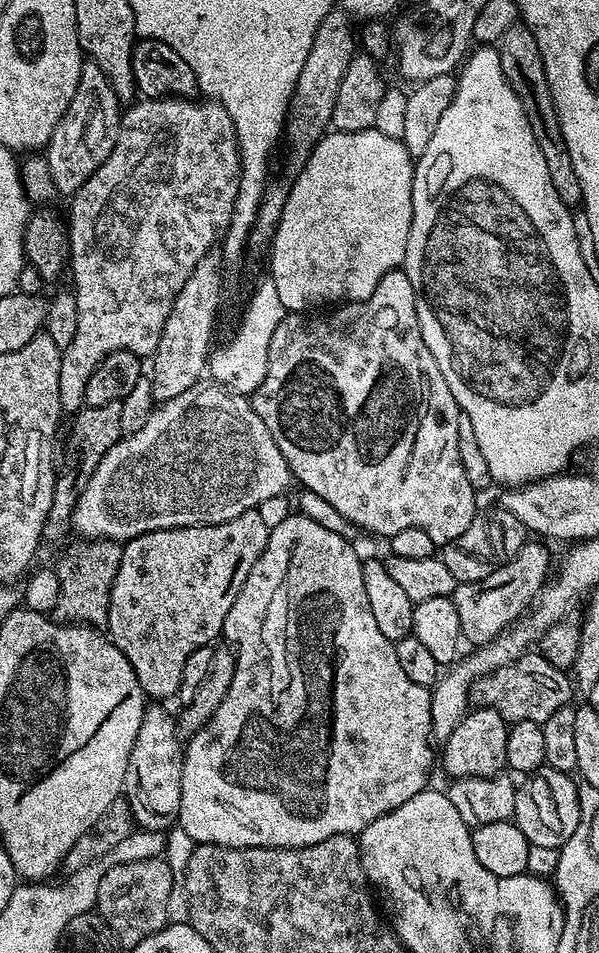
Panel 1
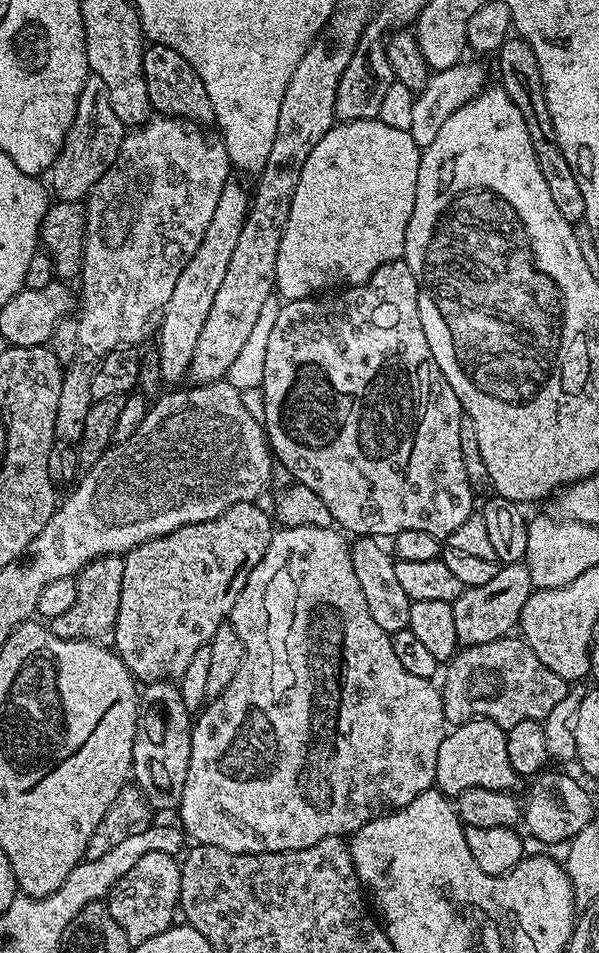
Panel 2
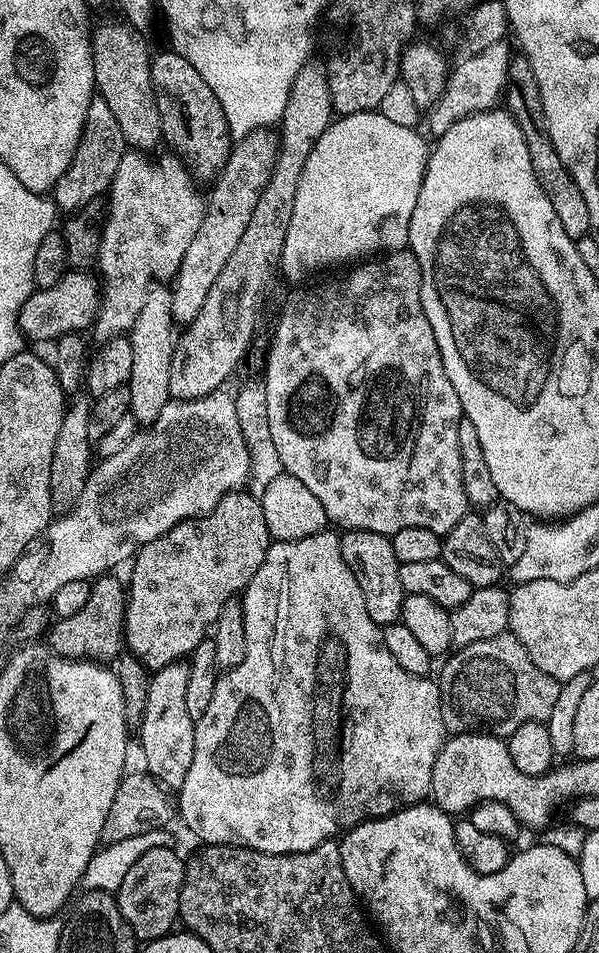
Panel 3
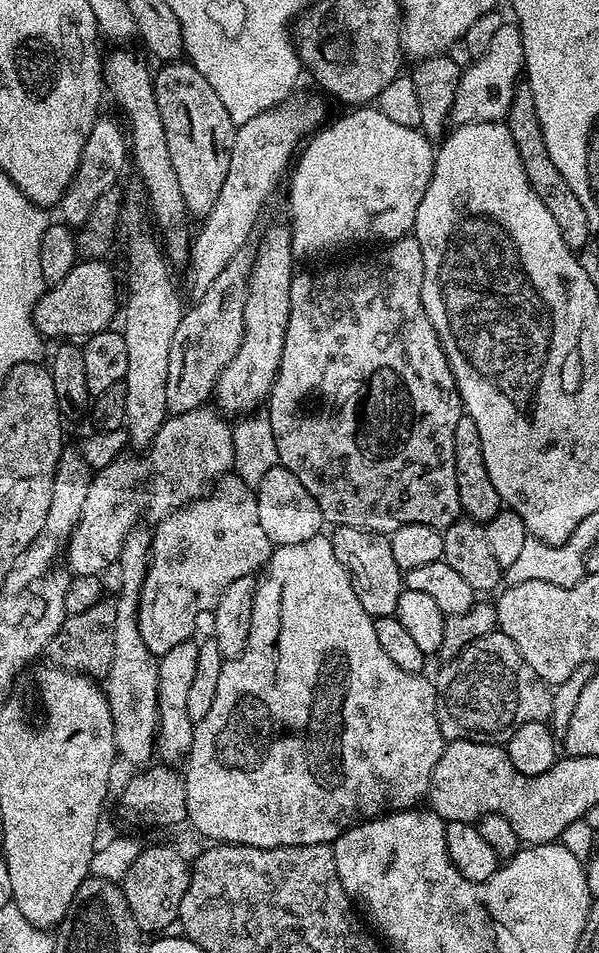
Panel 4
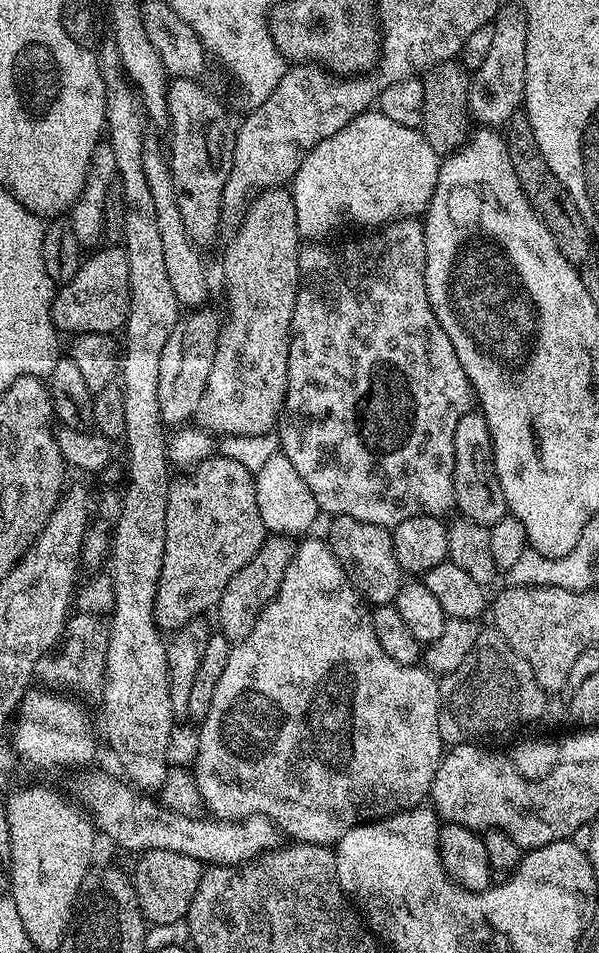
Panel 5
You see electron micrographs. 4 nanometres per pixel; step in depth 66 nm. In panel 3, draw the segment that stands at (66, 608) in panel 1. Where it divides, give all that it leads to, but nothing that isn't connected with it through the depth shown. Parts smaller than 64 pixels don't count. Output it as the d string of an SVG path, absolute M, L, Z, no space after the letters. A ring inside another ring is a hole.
M105 574L96 577L91 581L91 585L90 598L86 598L82 610L78 610L78 614L70 614L70 618L57 619L52 633L46 637L46 643L49 648L63 656L112 662L126 648L124 642L124 615L128 605L126 584L123 579L119 580L116 574Z

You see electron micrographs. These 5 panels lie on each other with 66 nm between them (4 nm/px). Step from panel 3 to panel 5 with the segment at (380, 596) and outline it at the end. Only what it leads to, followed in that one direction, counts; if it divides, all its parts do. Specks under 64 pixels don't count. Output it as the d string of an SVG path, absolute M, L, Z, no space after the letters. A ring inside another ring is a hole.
M337 516L331 523L326 533L328 545L356 591L369 605L392 604L402 583L402 573L394 558L391 531L349 516Z

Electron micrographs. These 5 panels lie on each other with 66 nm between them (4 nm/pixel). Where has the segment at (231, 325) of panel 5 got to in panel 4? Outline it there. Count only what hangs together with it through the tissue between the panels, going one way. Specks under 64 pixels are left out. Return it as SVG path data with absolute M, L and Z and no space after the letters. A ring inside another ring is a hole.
M287 223L276 224L265 234L260 249L255 249L252 273L248 275L242 342L238 346L238 354L230 358L216 383L215 407L229 417L240 418L255 413L267 401L268 393L274 386L290 318L290 282L294 275L292 260L291 227Z

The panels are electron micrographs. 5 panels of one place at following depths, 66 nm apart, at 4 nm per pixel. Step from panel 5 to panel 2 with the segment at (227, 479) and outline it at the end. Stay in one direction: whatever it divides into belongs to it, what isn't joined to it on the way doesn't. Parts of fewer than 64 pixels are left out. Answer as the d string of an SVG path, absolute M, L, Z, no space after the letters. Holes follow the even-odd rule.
M238 502L234 506L230 506L230 510L226 510L218 518L190 526L182 526L170 534L142 542L138 547L132 548L126 553L124 569L122 570L122 599L118 601L118 622L116 623L114 651L117 656L122 658L122 662L137 681L144 684L153 684L159 680L179 681L180 676L186 674L186 666L190 666L190 661L193 660L196 651L207 648L214 638L215 631L231 617L234 602L238 602L238 594L242 594L242 590L250 578L250 570L254 570L254 566L258 566L258 562L262 562L262 554L266 554L274 531L273 517L269 513L268 517L259 508L260 506L256 502Z

